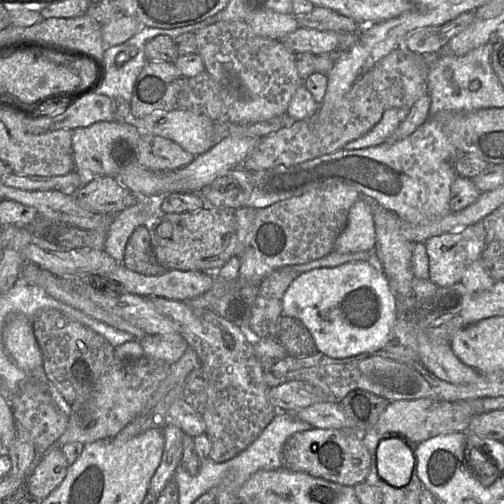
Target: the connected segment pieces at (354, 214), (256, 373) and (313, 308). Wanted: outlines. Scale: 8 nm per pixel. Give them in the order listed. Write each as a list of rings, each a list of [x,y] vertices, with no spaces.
[[[361,196],[351,206],[345,229],[334,244],[338,253],[355,253],[374,251],[376,234],[372,216],[372,207],[365,197]]]
[[[159,296],[144,297],[151,300],[161,313],[180,324],[181,335],[199,356],[200,369],[206,374],[207,385],[201,391],[190,394],[190,402],[206,423],[206,435],[211,441],[209,458],[216,463],[223,463],[236,457],[257,440],[276,414],[268,397],[271,388],[264,381],[264,367],[254,350],[253,338],[247,330],[231,323],[211,308],[196,308],[188,302]]]
[[[368,261],[349,262],[298,275],[284,293],[282,315],[303,323],[317,351],[330,358],[343,359],[385,347],[396,320],[397,300],[378,265]]]

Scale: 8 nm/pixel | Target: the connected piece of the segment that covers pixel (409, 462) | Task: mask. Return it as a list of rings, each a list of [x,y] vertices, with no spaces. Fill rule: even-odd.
[[[360,433],[362,443],[371,454],[371,469],[366,483],[379,478],[385,483],[401,488],[411,480],[416,467],[416,458],[409,441],[400,436],[378,442],[381,434]],[[377,444],[379,444],[377,448]]]

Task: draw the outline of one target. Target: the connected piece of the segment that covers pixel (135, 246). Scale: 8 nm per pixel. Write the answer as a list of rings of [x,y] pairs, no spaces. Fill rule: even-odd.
[[[146,225],[137,227],[130,236],[121,263],[128,269],[145,275],[160,275],[167,271],[153,252],[151,233]]]

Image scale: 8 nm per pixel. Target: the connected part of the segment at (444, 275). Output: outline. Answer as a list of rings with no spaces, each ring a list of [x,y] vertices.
[[[483,220],[428,239],[425,248],[429,258],[429,280],[438,287],[457,284],[474,261],[480,259],[486,245]]]

